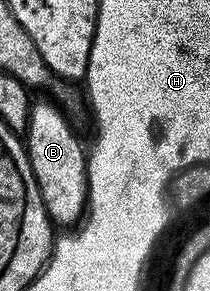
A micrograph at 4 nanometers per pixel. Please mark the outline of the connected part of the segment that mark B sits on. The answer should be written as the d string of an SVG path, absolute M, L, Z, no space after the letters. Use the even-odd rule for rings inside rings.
M41 100L37 104L36 101L29 110L23 143L29 153L29 165L41 191L50 221L57 226L73 226L82 219L87 208L87 148L86 145L81 145L81 140L73 133L68 118L60 111L64 112L56 103L48 104L47 101Z

